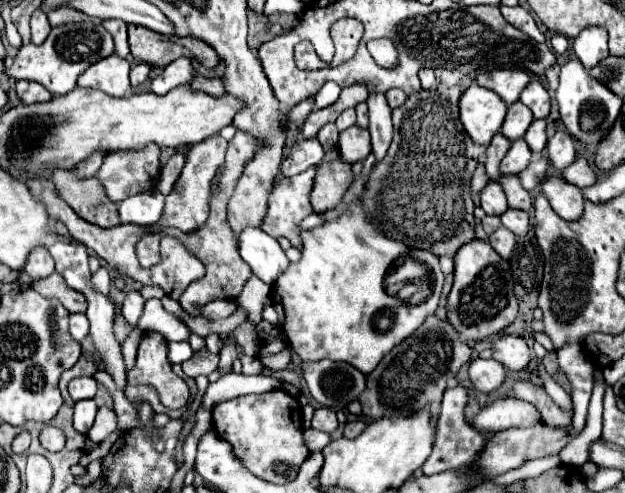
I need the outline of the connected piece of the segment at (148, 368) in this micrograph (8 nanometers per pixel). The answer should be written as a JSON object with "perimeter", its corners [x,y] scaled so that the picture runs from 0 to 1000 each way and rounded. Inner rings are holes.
{"perimeter":[[[230,673],[221,702],[218,742],[205,755],[205,779],[243,783],[256,799],[256,815],[275,832],[298,824],[304,803],[294,771],[275,755],[269,698],[253,673]]]}

